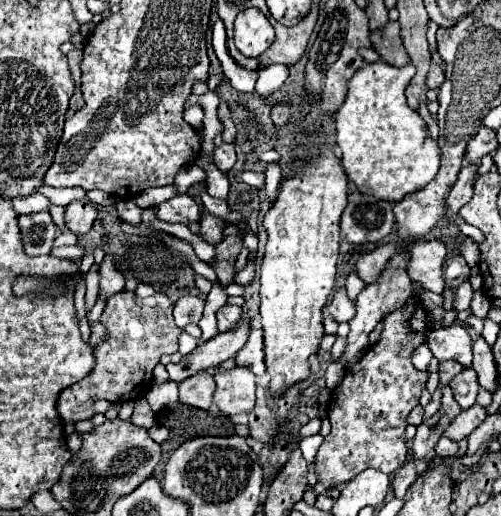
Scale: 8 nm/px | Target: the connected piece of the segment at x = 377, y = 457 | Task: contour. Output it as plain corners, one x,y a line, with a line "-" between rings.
412,283
412,289
414,293
406,301
406,305
392,311
382,321
380,341
368,347
368,353
364,353
364,357
358,363
348,367
342,383
332,391
332,401
328,403
328,419
332,423
332,431
324,437
324,443
320,445
318,455
316,455
318,481
324,483
326,487
336,487
340,483
346,483
368,467
374,467
382,473
392,473
406,463
406,457
408,457
408,449
404,441
406,439
404,437
406,417
420,403
420,395
426,389
426,381
428,381
428,371
418,371
412,365
412,353
418,345
426,343
428,333
430,333
428,315
420,299
426,289
416,283

